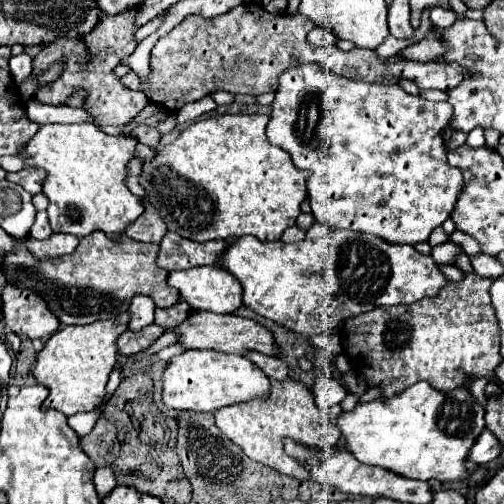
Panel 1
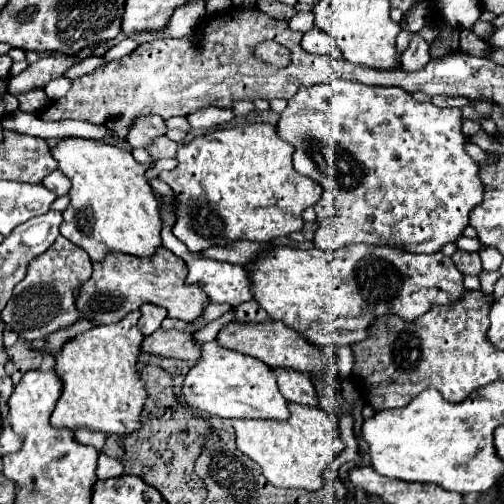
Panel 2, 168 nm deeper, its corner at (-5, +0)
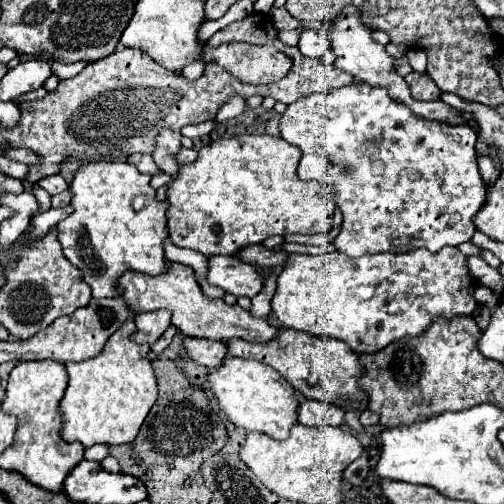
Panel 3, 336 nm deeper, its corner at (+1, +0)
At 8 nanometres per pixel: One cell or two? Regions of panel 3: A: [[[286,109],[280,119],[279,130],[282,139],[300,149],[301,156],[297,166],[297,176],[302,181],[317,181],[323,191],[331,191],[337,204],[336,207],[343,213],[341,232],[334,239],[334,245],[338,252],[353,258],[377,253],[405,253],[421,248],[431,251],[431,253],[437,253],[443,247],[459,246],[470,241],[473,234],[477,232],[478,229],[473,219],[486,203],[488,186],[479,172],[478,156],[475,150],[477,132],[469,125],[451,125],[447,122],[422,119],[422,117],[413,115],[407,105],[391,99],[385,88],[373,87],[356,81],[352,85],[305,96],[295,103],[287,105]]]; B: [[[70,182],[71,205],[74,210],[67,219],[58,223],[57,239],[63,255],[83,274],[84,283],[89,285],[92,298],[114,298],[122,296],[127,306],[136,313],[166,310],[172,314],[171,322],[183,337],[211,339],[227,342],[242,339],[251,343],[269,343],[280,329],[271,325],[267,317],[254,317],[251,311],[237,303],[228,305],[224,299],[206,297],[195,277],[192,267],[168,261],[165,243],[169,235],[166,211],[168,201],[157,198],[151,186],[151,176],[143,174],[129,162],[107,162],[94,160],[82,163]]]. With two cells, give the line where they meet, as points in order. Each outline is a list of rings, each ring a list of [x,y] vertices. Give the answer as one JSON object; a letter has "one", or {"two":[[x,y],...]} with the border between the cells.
{"A":"one","B":{"two":[[169,261],[167,263],[168,270],[158,275],[127,270],[117,282],[122,295]]}}

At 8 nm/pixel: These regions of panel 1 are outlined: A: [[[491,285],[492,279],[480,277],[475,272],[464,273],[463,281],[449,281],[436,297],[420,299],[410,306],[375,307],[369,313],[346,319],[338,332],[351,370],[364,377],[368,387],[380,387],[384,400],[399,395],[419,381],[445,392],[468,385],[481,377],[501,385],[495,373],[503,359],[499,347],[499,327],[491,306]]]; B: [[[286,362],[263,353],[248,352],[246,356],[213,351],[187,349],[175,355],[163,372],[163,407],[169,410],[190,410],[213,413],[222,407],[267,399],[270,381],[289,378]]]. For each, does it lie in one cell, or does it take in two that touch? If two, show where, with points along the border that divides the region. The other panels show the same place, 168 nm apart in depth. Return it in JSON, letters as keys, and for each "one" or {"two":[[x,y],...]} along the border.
{"A":"one","B":{"two":[[245,356],[258,367],[271,379]]}}

